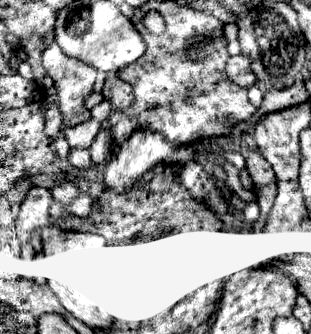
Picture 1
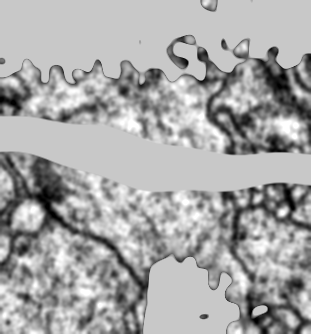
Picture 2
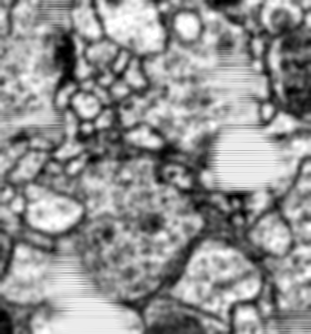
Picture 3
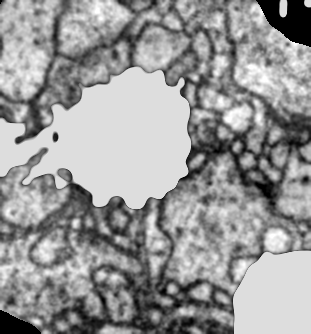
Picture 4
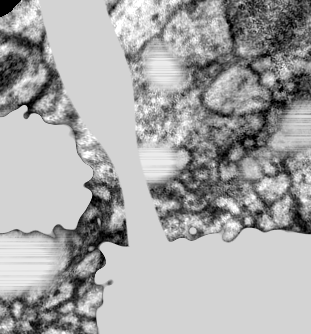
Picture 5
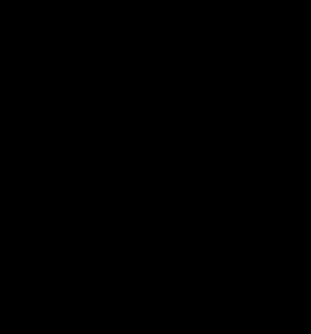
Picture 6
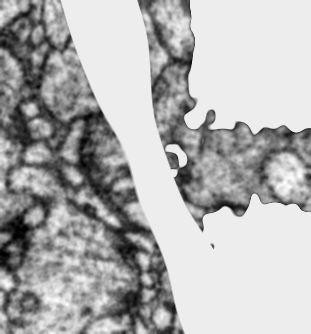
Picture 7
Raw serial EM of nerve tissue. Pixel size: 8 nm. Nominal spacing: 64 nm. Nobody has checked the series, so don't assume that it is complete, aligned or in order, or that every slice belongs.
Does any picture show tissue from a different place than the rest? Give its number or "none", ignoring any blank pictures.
2

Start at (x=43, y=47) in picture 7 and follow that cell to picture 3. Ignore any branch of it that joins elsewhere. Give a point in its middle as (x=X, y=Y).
(x=265, y=302)

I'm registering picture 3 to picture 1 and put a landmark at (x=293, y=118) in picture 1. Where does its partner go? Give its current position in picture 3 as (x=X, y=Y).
(x=301, y=142)

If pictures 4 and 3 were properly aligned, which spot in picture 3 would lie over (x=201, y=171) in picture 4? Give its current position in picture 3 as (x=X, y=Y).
(x=143, y=123)

